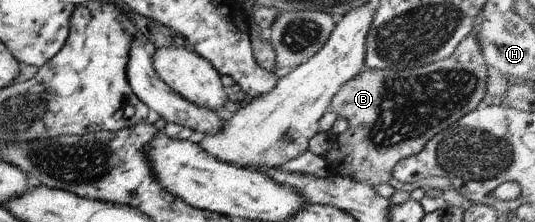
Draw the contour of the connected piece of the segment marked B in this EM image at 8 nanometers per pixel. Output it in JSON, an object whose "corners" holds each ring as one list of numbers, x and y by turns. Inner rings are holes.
{"corners":[[472,33,456,45,450,57,418,68,391,71,364,67,330,99,329,108,344,117,347,125,342,133,333,137,330,149,324,155,329,174,348,177,356,183,366,183,370,188,384,183,396,190,396,181,392,177,394,165,419,153,436,133,476,109,485,94,487,69]]}

